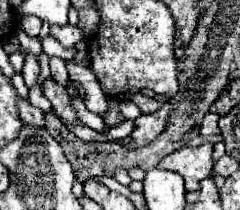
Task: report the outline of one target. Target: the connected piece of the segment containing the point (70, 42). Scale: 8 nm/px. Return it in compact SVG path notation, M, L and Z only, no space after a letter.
M71 24L53 26L51 36L57 38L65 48L73 48L79 40L85 40L85 34L81 30L77 30L77 26L71 26Z

